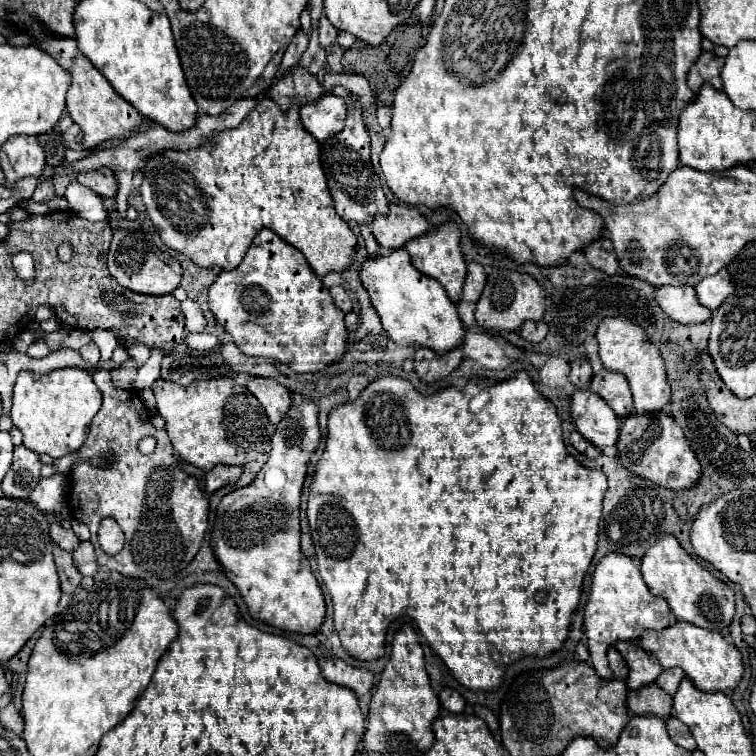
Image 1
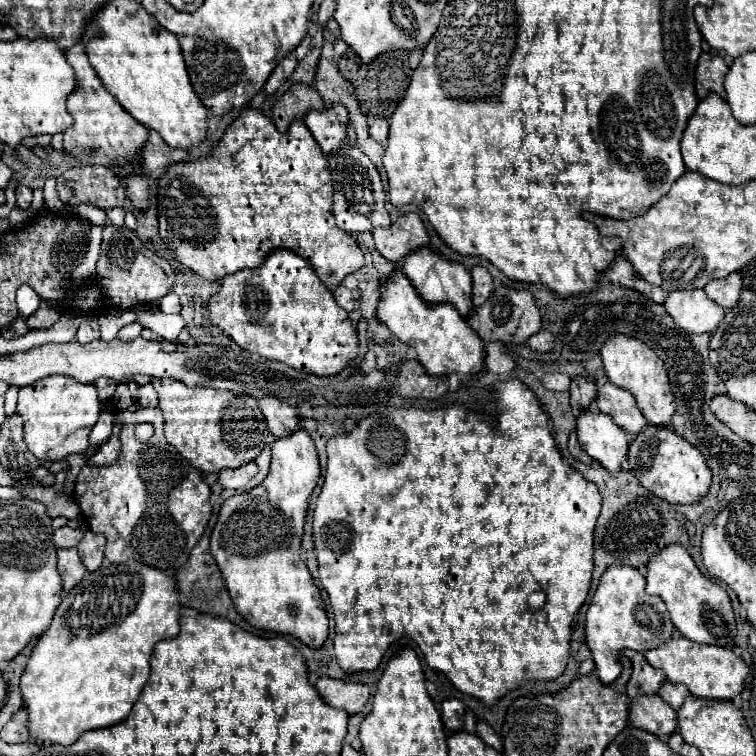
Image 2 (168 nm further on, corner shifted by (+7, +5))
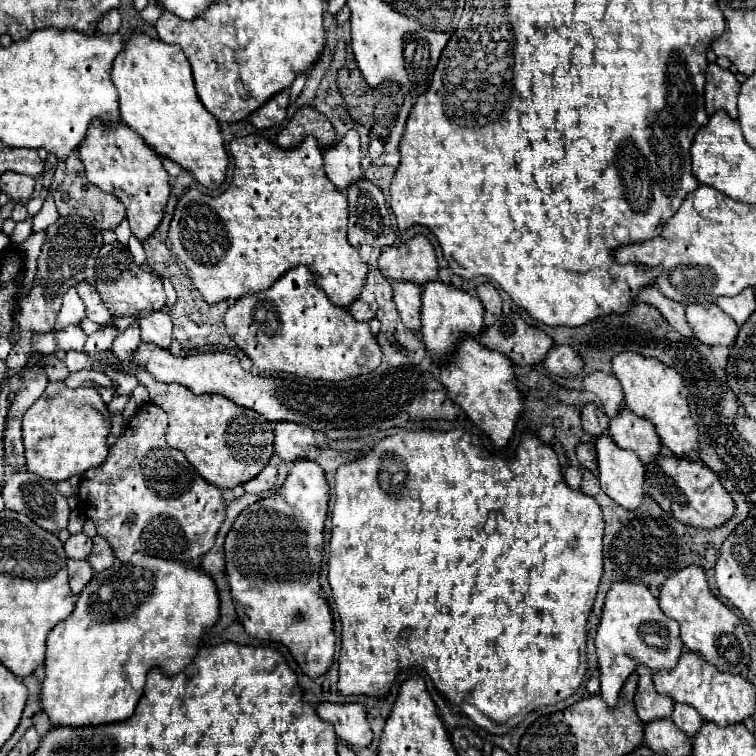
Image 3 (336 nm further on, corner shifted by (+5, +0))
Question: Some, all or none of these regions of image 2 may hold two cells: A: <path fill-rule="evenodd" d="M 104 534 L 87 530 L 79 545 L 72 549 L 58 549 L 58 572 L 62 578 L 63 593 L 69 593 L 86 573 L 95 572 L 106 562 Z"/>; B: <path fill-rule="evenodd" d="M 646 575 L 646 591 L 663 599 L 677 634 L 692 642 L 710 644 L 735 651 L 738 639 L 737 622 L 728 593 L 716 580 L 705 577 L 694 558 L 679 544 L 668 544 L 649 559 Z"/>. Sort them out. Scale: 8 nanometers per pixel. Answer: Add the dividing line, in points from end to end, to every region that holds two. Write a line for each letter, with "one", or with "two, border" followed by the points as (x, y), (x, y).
A: two, border (76, 547), (80, 560), (88, 572)
B: one

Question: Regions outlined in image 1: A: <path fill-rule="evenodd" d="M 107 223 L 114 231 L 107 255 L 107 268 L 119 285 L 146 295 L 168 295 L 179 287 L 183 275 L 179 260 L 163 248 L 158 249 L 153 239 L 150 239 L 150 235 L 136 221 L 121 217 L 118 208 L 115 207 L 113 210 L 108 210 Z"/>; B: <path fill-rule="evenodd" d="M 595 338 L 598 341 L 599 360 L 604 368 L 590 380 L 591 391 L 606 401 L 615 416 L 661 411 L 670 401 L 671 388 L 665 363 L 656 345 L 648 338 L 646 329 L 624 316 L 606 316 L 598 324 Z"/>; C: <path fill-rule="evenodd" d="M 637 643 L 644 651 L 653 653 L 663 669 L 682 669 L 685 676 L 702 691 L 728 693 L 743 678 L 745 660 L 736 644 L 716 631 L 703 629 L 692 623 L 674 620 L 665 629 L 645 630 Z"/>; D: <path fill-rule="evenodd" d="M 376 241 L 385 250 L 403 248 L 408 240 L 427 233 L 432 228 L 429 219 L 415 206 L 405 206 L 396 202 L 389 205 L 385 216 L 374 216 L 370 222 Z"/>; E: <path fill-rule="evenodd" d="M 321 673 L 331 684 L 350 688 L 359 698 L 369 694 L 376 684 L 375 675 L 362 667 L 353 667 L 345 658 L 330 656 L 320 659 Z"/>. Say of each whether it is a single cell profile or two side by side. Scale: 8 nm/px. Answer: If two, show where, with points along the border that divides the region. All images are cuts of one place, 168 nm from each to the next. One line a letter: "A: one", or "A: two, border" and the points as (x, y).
A: one
B: two, border (604, 368), (618, 371), (625, 377), (632, 395), (632, 404), (635, 411)
C: one
D: one
E: one

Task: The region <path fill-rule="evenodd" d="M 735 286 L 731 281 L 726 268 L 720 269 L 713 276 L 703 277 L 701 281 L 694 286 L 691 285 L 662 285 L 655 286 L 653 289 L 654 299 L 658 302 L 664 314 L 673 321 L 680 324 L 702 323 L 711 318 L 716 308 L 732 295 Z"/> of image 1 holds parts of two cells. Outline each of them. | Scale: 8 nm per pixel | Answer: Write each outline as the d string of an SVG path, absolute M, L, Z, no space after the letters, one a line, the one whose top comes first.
M726 268L720 269L713 276L703 277L693 288L700 304L712 311L716 310L735 290Z
M691 285L655 286L653 295L664 314L680 324L701 324L711 318L713 313L700 304Z

